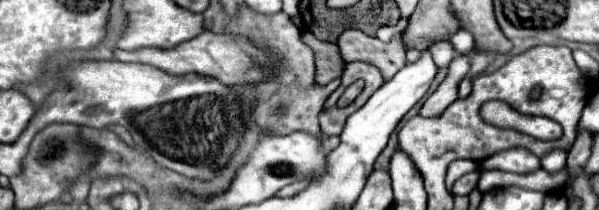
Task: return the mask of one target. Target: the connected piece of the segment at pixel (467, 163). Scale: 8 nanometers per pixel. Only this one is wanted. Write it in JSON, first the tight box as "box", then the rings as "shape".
{"box":[446,160,476,194],"shape":[[[456,160],[456,162],[452,162],[452,164],[448,166],[446,188],[448,188],[450,194],[452,194],[452,186],[454,186],[454,182],[456,182],[460,176],[464,176],[466,172],[470,172],[470,170],[476,170],[476,162],[472,162],[472,160]]]}

